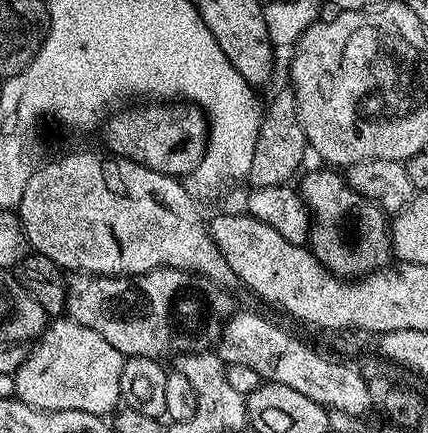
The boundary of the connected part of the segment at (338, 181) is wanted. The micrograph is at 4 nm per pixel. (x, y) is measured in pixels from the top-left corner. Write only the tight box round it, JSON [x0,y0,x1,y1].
[299,167,391,279]

